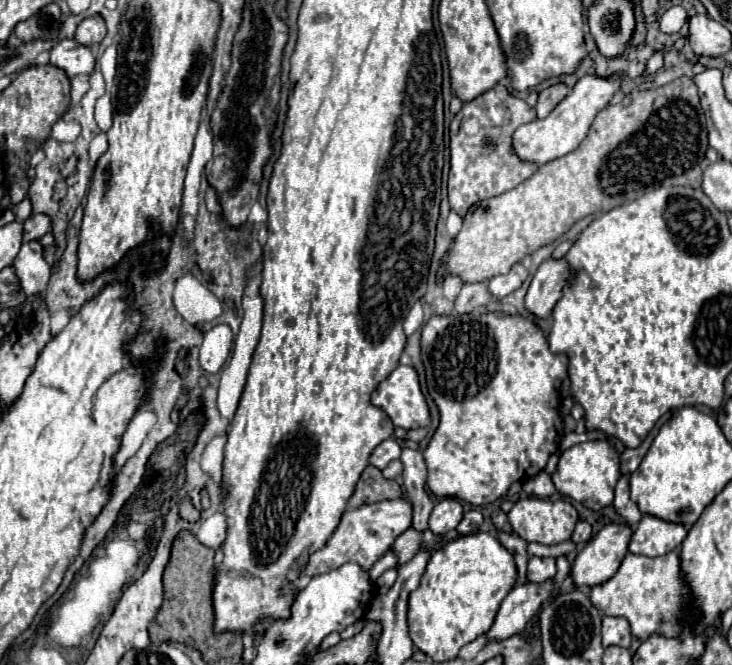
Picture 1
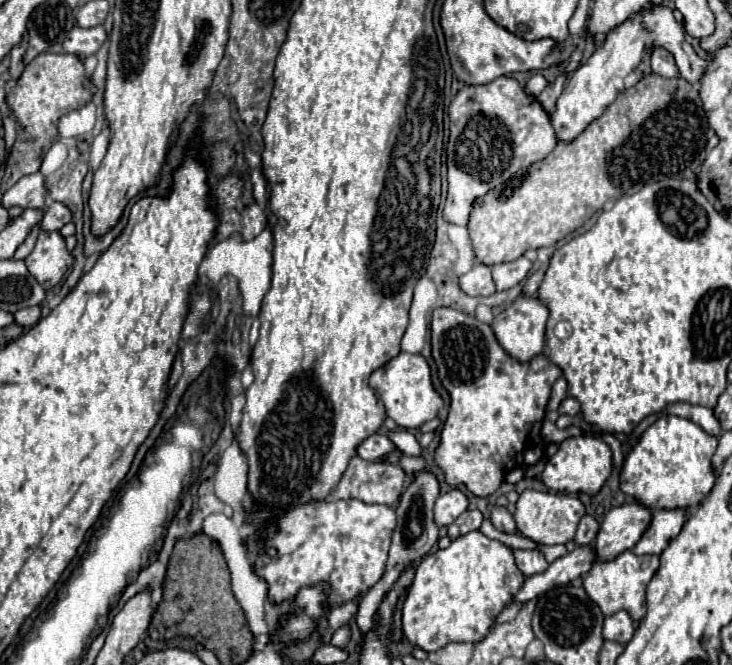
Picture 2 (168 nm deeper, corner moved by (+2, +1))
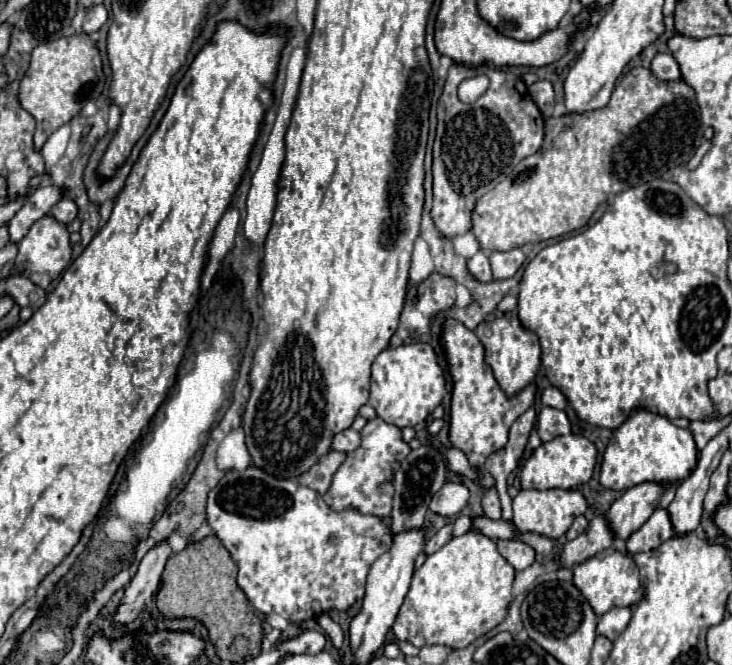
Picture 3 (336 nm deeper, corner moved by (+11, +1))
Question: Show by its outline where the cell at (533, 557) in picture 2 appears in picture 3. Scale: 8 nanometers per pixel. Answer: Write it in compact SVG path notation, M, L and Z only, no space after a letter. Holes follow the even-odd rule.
M497 541L497 547L515 571L523 571L535 561L535 549L523 541Z

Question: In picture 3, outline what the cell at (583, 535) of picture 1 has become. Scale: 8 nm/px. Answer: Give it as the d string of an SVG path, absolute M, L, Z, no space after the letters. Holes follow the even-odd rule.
M579 515L579 517L573 521L573 525L569 527L569 531L567 531L565 539L567 539L567 541L571 541L571 539L579 537L579 535L581 535L585 529L587 529L587 519L585 519L583 515Z

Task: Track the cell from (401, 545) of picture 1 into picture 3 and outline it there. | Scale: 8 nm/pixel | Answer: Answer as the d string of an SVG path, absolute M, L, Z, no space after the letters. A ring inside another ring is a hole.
M421 445L419 449L411 451L401 467L395 473L395 495L393 495L393 511L391 511L391 529L395 535L403 531L413 531L421 529L425 523L425 513L429 509L429 501L433 493L437 493L443 483L447 481L445 477L445 461L441 459L441 453L431 447L431 445Z

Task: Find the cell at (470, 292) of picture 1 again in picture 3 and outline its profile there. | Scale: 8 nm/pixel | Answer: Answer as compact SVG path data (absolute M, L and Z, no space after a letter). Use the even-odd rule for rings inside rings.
M477 251L469 261L467 261L467 269L469 273L481 281L481 283L489 283L493 277L491 277L491 267L489 267L489 257L485 251Z

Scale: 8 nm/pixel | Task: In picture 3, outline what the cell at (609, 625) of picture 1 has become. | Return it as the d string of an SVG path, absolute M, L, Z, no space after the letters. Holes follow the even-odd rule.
M615 607L611 611L607 611L605 615L599 617L599 623L597 623L597 633L615 641L619 637L619 633L629 625L629 619L631 619L631 609L629 607Z

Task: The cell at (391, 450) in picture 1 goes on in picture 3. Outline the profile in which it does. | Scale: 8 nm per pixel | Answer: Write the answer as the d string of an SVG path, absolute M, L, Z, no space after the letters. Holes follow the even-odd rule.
M345 429L341 433L337 433L337 437L333 439L333 449L335 451L345 451L351 453L361 445L361 435L355 429Z

